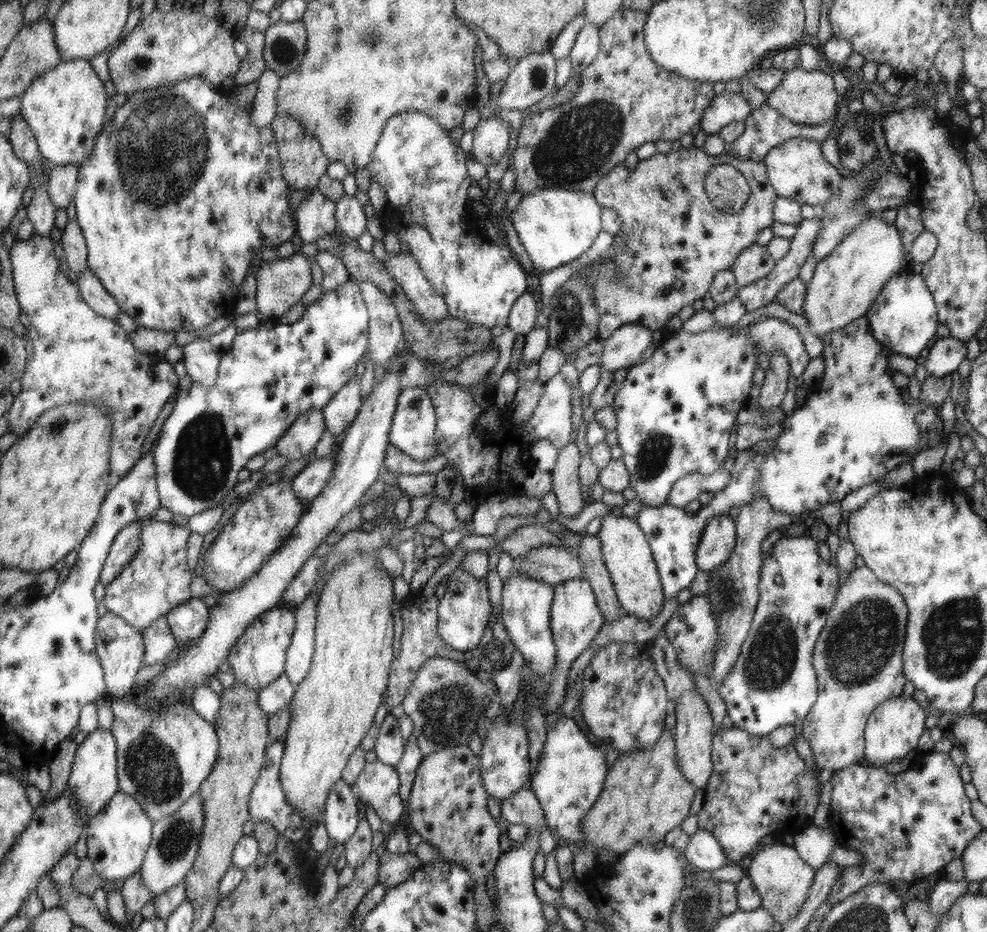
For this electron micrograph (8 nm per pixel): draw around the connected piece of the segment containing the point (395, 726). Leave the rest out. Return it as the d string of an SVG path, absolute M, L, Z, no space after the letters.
M388 713L379 729L374 745L378 760L382 764L397 765L406 750L400 723L392 713Z

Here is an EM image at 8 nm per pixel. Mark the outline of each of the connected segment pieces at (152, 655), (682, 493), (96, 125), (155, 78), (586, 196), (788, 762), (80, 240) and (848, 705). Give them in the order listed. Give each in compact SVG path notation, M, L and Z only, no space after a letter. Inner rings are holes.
M160 618L142 632L145 643L144 664L152 665L168 658L168 654L178 648L177 639L170 632L166 618Z
M700 472L689 475L675 484L667 504L678 508L686 508L690 502L697 500L703 493L718 493L730 484L731 474L712 472L712 475L702 475Z
M86 59L66 60L44 71L23 94L20 116L34 133L41 156L49 164L80 166L91 156L104 126L108 98L102 80Z
M180 5L166 14L155 9L110 54L107 62L110 80L121 99L195 76L203 76L208 84L220 86L241 65L240 58L234 54L234 40L232 28L225 26L220 14L216 18L208 18L202 10L186 14Z
M542 188L521 198L511 220L522 245L541 274L582 257L602 230L602 208L592 193L565 188Z
M732 726L714 736L711 759L713 773L703 788L698 828L713 834L734 862L748 857L768 834L795 835L812 825L823 784L818 782L818 770L813 772L806 766L792 743L776 748L768 735L752 736Z
M75 220L67 222L61 233L61 245L66 252L66 268L75 277L82 276L89 268L87 267L87 245L82 229Z
M863 565L848 575L839 589L839 597L834 600L836 604L828 611L826 626L815 642L812 659L819 694L810 714L802 721L801 734L809 742L818 768L827 774L848 768L863 758L866 754L867 719L879 704L903 694L902 688L906 684L903 672L904 630L907 630L906 616L910 616L910 610L906 610L906 598L902 596L898 589L881 581L871 568Z

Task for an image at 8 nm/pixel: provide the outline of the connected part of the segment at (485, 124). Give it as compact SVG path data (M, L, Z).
M496 116L488 118L487 120L481 120L474 130L472 130L474 134L473 147L470 152L472 158L481 162L486 167L500 160L500 157L506 152L508 144L510 144L510 133L508 133L508 128L510 127L511 126L507 122L496 118Z

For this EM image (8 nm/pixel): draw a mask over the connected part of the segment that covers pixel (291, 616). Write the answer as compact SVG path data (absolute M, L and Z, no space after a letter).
M276 606L260 615L252 623L239 642L231 648L227 661L232 667L237 684L247 685L258 692L261 688L274 683L286 671L287 651L290 650L292 635L295 632L295 610L289 606Z

